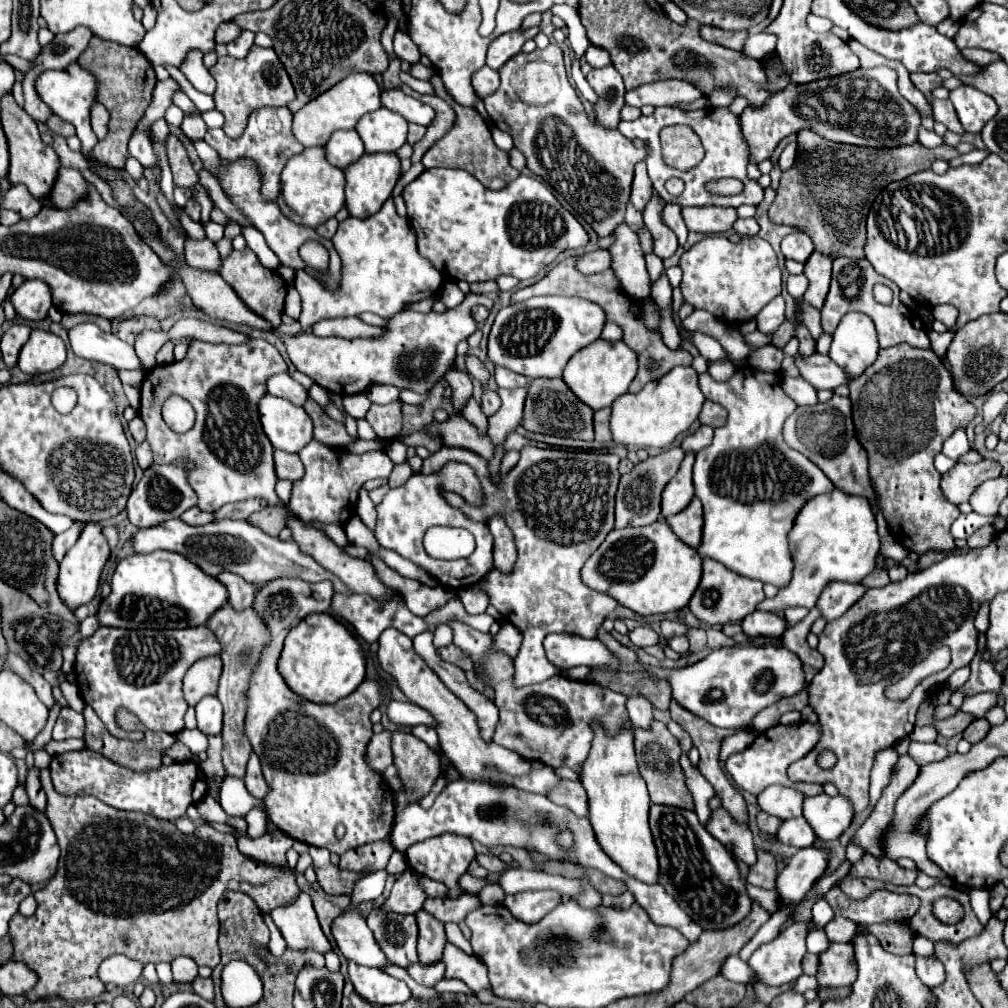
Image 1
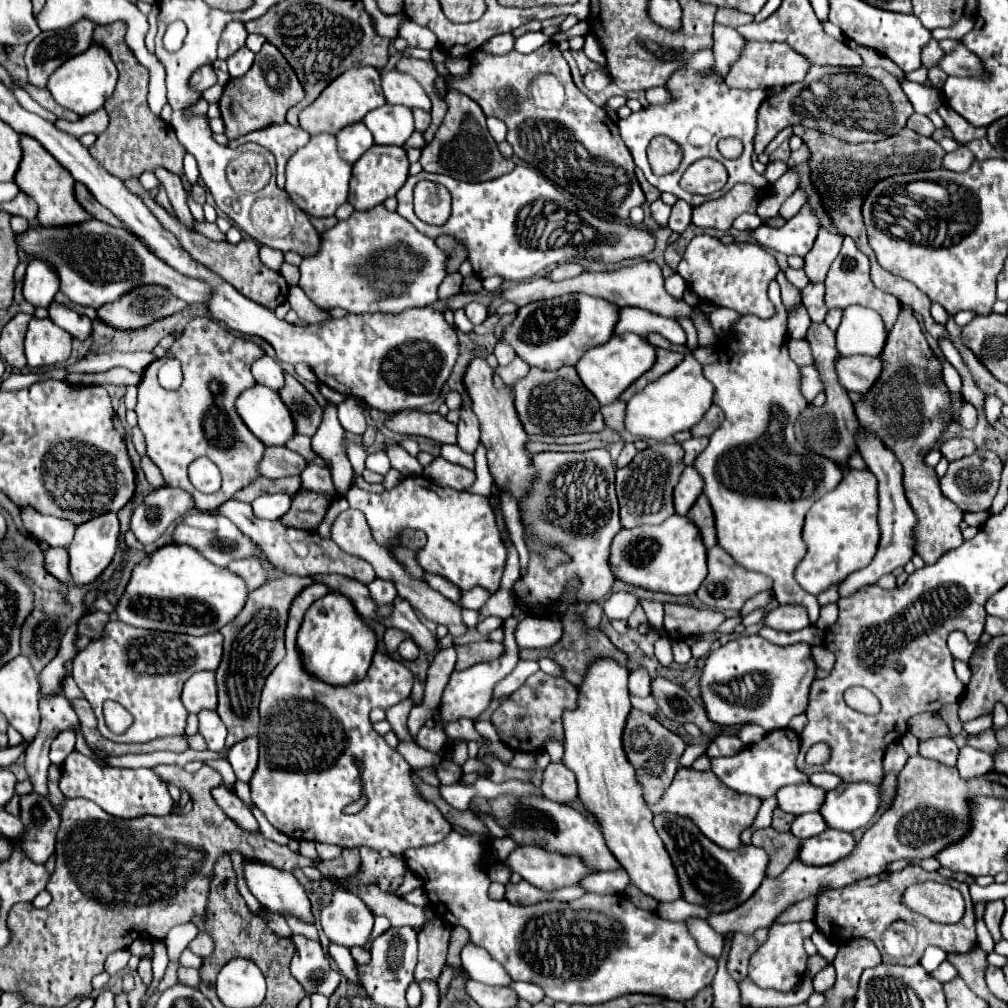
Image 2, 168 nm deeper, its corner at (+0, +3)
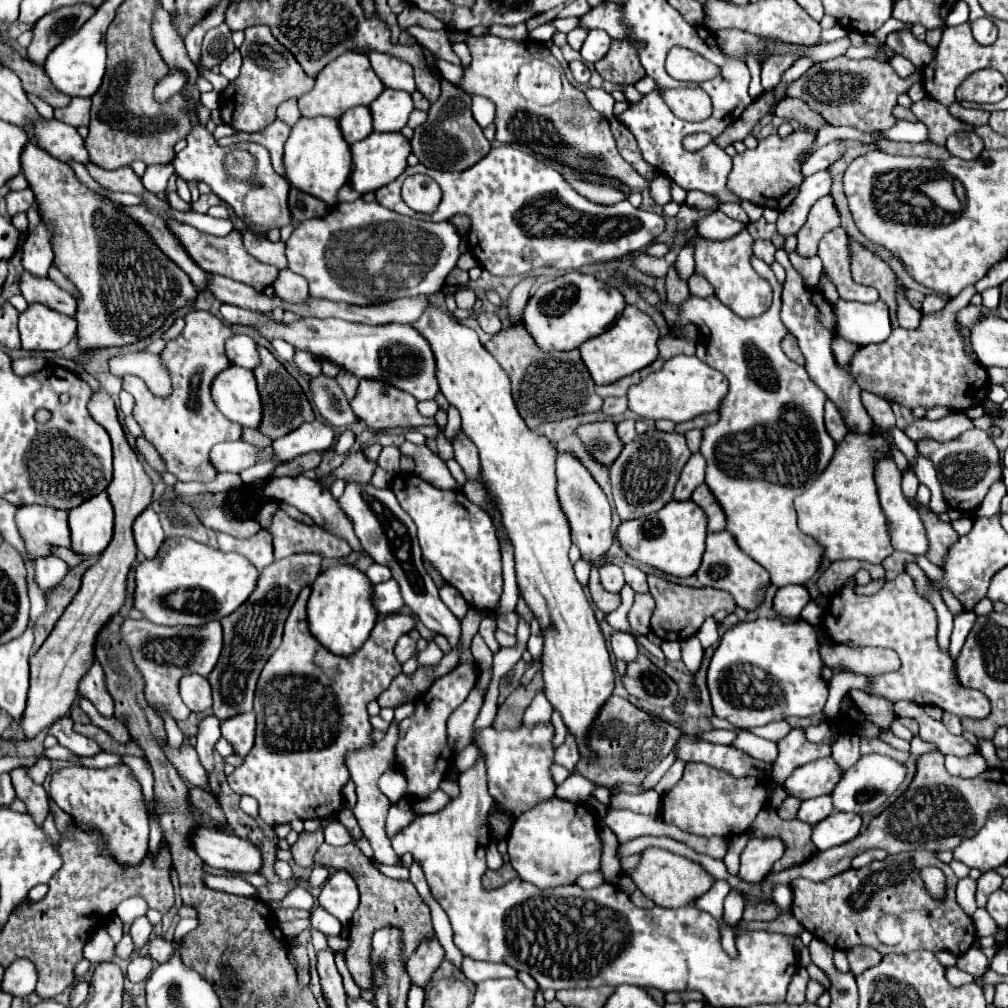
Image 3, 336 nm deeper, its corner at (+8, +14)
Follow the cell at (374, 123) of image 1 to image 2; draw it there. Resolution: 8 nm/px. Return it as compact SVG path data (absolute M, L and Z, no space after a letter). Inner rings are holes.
M383 105L365 115L363 123L373 135L375 145L403 145L415 131L411 109L401 105Z

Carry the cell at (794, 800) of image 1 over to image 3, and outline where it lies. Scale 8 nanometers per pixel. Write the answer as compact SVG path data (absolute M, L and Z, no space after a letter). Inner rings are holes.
M833 756L819 758L815 762L809 762L801 768L797 768L785 782L785 790L789 796L809 800L823 794L831 794L833 786L841 780L843 770L837 766Z

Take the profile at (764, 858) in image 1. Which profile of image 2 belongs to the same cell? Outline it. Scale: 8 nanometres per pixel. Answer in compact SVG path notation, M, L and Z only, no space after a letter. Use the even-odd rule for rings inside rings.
M773 827L757 829L751 837L751 845L769 853L767 877L779 877L785 871L785 867L797 857L799 843L801 841L791 833L777 833Z

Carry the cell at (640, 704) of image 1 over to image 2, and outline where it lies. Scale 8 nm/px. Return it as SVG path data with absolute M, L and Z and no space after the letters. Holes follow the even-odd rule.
M635 669L629 673L629 693L635 695L635 697L647 697L651 695L651 679L647 675L647 671L643 669Z

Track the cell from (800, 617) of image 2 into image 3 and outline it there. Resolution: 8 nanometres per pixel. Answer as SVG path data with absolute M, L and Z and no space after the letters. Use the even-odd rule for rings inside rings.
M799 584L779 588L773 598L773 606L775 606L777 614L783 618L793 618L793 620L799 618L801 610L805 608L807 602L809 602L809 590Z

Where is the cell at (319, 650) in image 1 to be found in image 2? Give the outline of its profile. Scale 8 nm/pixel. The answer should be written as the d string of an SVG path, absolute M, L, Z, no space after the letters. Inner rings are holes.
M327 593L325 597L317 599L307 609L297 633L297 649L301 653L305 671L335 687L357 683L367 675L375 645L377 637L371 627L363 623L349 599L341 597L339 593Z

